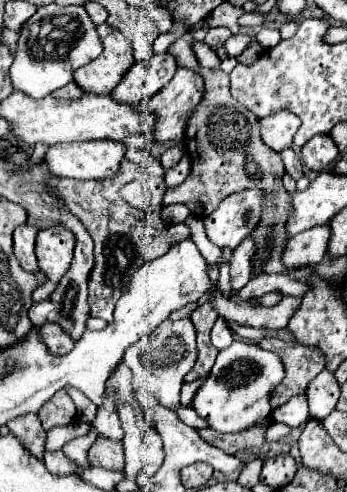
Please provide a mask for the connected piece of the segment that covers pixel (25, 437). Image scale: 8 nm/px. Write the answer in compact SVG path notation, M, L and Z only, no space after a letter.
M23 414L17 416L13 420L7 422L9 430L21 438L23 446L35 456L35 458L43 458L45 452L45 430L37 418L37 414Z

